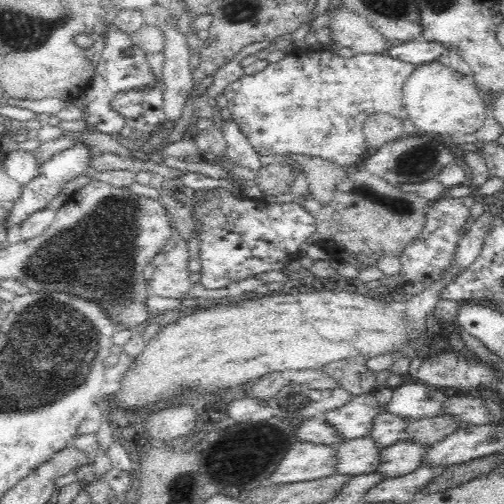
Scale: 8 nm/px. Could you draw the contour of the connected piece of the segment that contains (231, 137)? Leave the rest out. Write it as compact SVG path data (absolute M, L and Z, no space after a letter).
M226 114L220 129L226 139L226 158L241 167L257 171L262 166L258 154L236 121Z

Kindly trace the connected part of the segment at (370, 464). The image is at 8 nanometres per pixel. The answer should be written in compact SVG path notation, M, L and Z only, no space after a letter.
M370 436L342 442L336 446L336 454L336 474L340 475L354 477L374 473L382 464L382 448L376 447Z

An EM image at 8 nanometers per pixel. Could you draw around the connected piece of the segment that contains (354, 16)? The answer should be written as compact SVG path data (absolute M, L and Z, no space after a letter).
M342 8L336 10L328 25L332 30L333 48L350 48L355 53L380 54L395 42L388 41L373 31L367 20L358 13Z

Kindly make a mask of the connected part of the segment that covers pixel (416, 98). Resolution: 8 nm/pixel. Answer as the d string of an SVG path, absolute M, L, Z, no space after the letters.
M439 60L426 64L416 65L403 87L403 104L407 110L407 117L416 126L416 131L446 137L454 132L472 134L482 128L486 120L486 103L475 86L472 76L465 76L461 72L448 68Z

